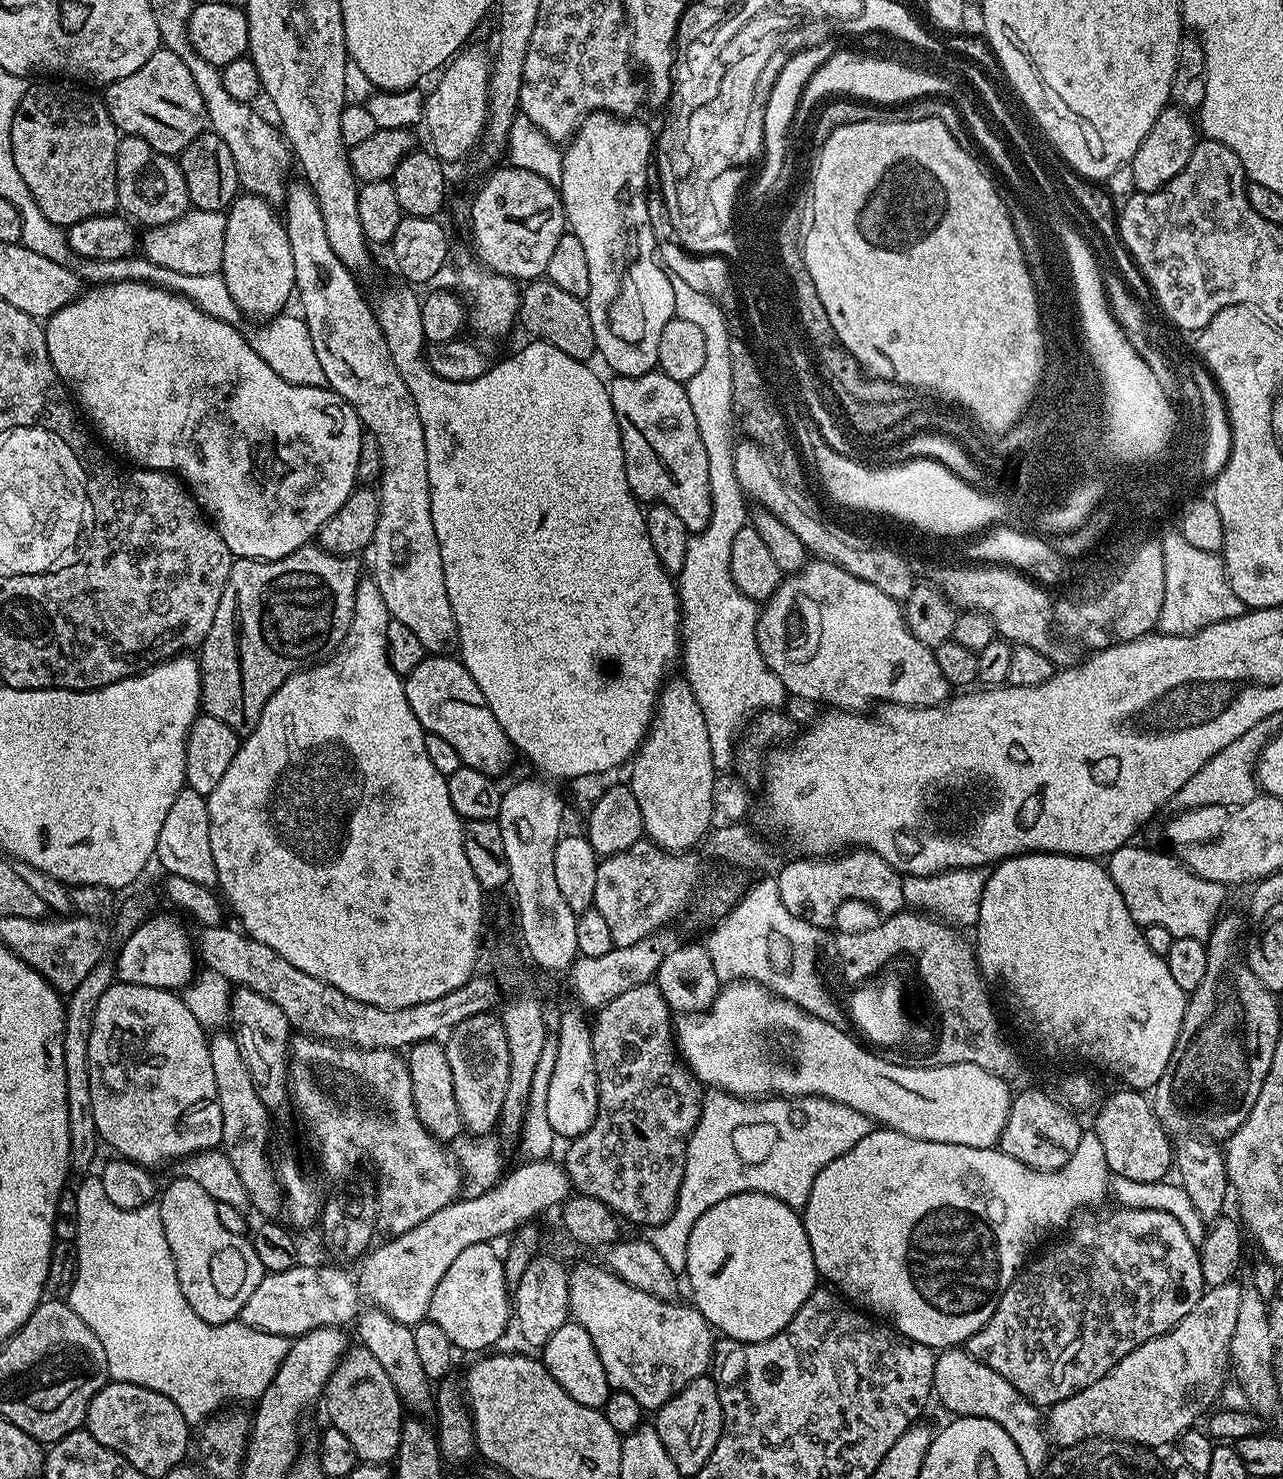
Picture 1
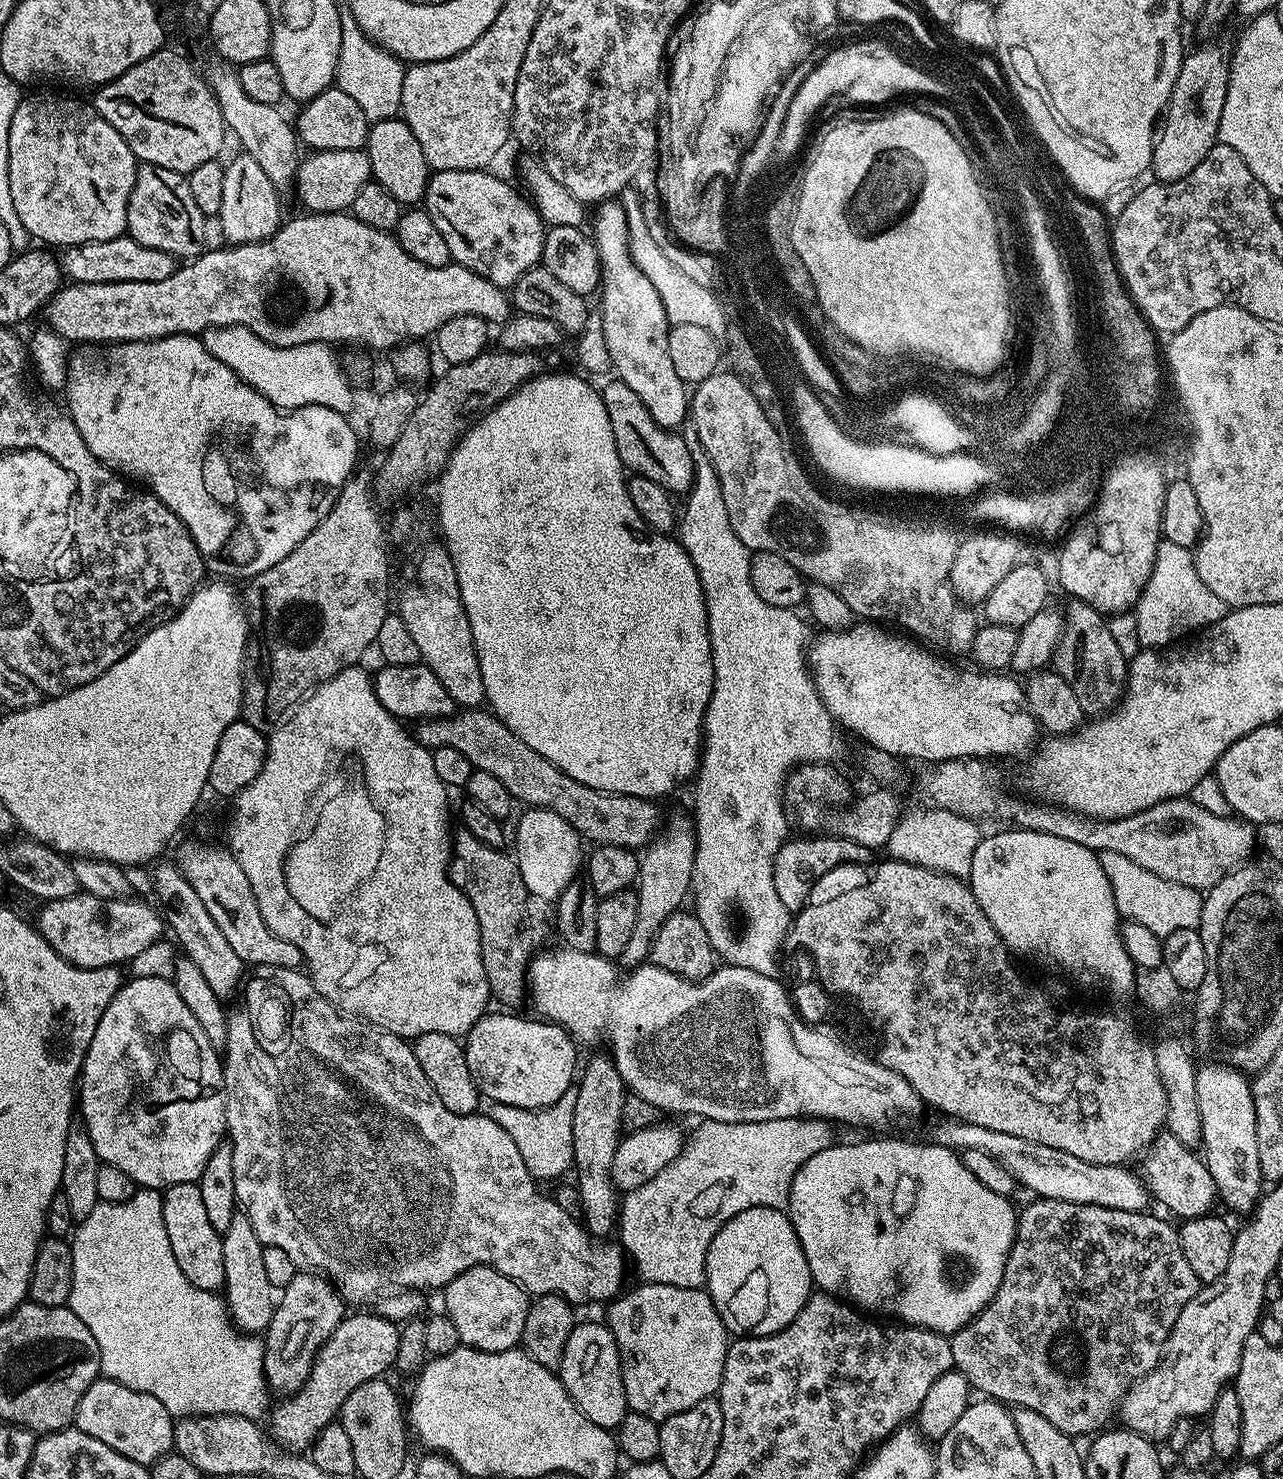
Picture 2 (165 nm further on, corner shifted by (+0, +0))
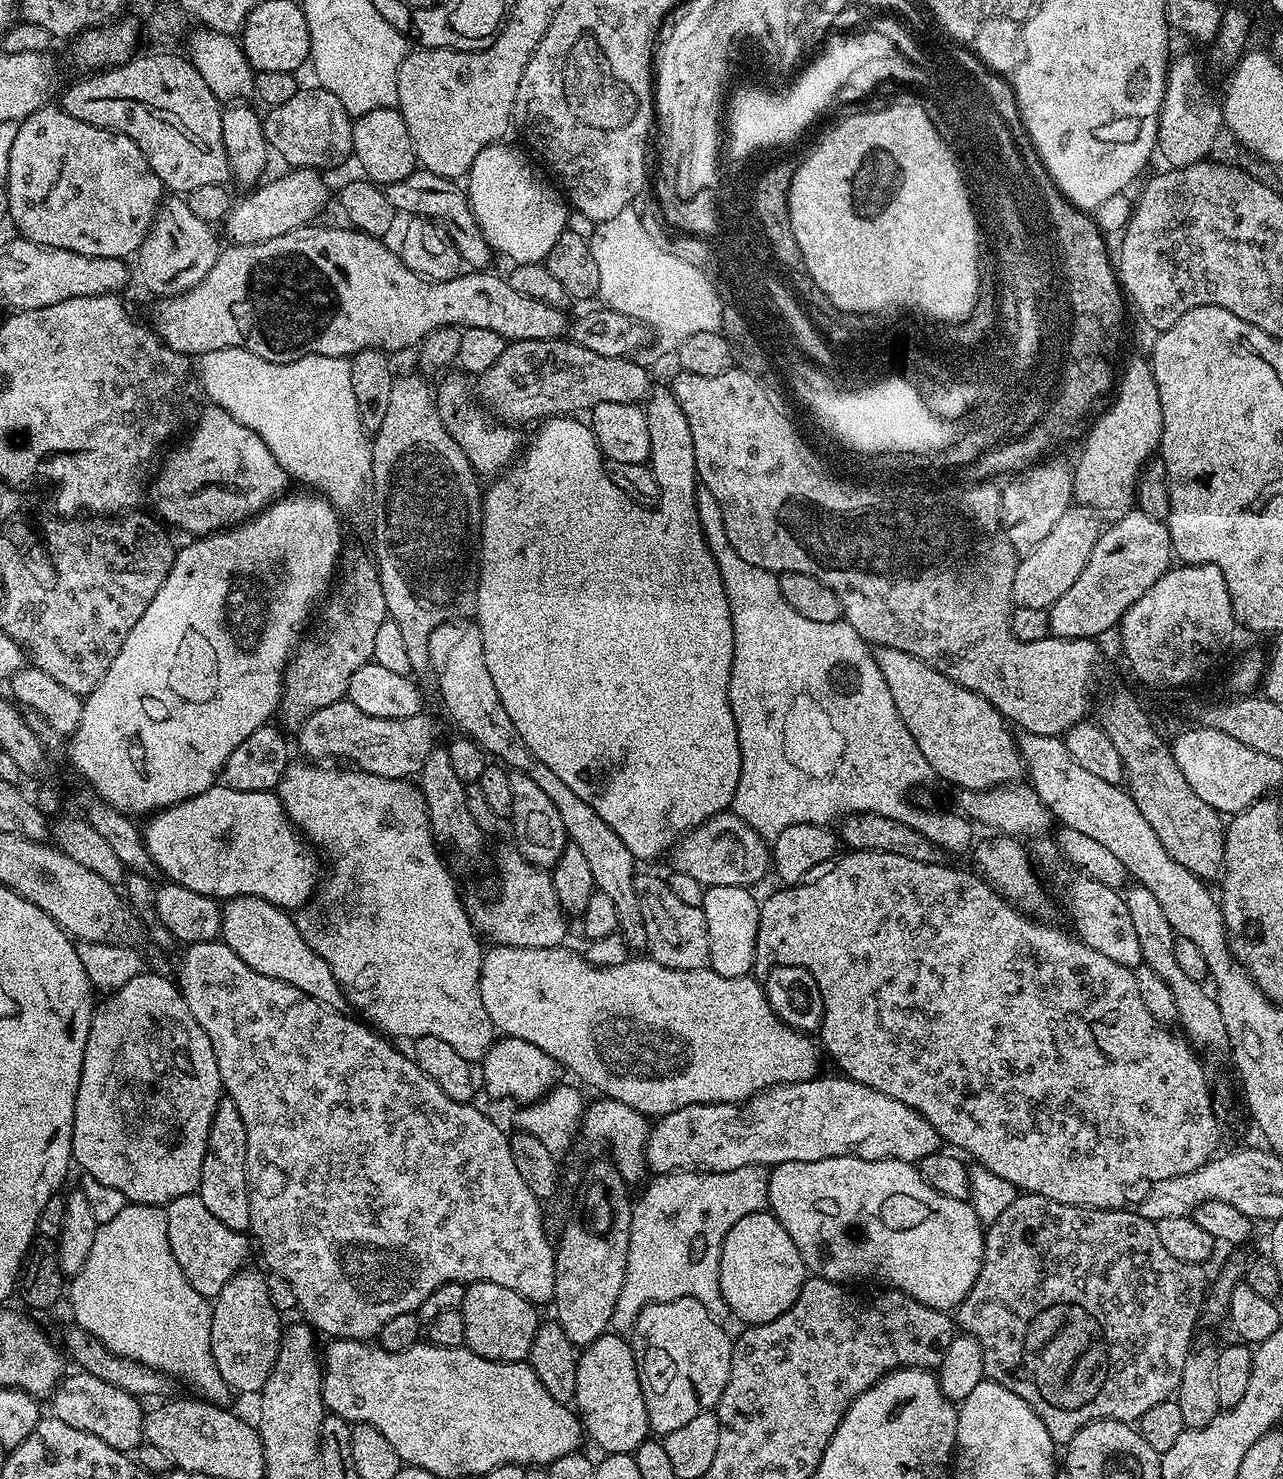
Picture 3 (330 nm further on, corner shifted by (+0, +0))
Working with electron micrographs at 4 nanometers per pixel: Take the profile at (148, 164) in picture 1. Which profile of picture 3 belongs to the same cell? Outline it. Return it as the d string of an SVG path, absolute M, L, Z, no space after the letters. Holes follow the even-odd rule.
M176 194L169 195L156 209L156 216L148 227L148 233L138 253L138 261L140 260L138 270L145 286L156 293L154 295L162 298L174 296L196 286L210 272L214 262L218 262L222 251L222 244L216 241L216 236L212 232L215 232L213 225L202 222L202 218L197 218L190 211L187 199Z

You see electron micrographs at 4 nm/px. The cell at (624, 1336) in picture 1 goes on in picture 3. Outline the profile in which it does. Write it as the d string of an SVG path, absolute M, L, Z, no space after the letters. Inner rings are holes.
M678 1298L665 1304L648 1304L638 1314L630 1333L638 1382L646 1402L649 1429L657 1437L668 1436L678 1426L686 1426L699 1412L715 1409L722 1390L730 1378L733 1337L724 1333L725 1325L714 1319L694 1298Z

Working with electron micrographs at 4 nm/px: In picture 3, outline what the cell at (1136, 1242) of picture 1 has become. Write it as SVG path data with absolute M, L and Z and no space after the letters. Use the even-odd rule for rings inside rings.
M1033 1192L1017 1195L1014 1202L1011 1202L997 1220L987 1225L984 1234L984 1261L982 1262L982 1270L978 1270L978 1278L974 1282L974 1286L970 1290L970 1294L966 1294L966 1298L954 1310L954 1320L958 1325L961 1333L973 1336L982 1346L982 1358L984 1359L984 1374L989 1380L993 1380L998 1386L1006 1386L1006 1390L1010 1390L1010 1394L1018 1394L1018 1398L1022 1398L1022 1402L1026 1402L1034 1410L1034 1414L1038 1414L1038 1418L1042 1418L1042 1426L1046 1426L1046 1430L1050 1434L1050 1438L1054 1442L1067 1442L1074 1438L1074 1434L1078 1434L1078 1430L1082 1426L1086 1426L1095 1420L1123 1420L1125 1422L1136 1422L1142 1414L1146 1414L1146 1410L1150 1410L1150 1406L1158 1406L1158 1402L1169 1399L1175 1393L1176 1387L1180 1385L1182 1378L1182 1366L1186 1366L1186 1358L1188 1353L1194 1347L1192 1335L1196 1332L1196 1323L1200 1320L1200 1312L1206 1308L1206 1289L1209 1287L1210 1280L1204 1277L1205 1269L1199 1264L1187 1264L1186 1262L1178 1262L1178 1258L1174 1258L1174 1254L1169 1254L1166 1246L1162 1246L1162 1242L1158 1239L1158 1230L1153 1221L1142 1218L1139 1211L1132 1210L1113 1210L1110 1208L1079 1208L1078 1206L1070 1206L1062 1202L1054 1202L1045 1196L1039 1196Z

